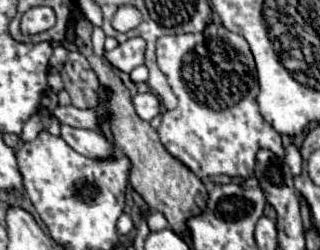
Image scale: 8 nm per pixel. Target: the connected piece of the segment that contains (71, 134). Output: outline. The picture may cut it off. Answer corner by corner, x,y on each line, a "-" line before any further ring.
62,126
60,136
64,142
74,148
80,154
86,154
88,158
106,158
114,146
98,132
98,130
82,130
82,128
72,128
72,126

